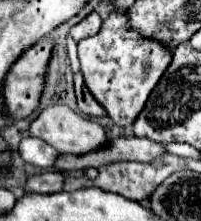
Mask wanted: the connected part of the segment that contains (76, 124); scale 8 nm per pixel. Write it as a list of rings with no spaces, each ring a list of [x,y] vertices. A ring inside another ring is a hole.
[[[51,105],[31,123],[31,135],[47,141],[59,153],[85,155],[107,145],[107,131],[95,119],[85,119],[67,105]]]

